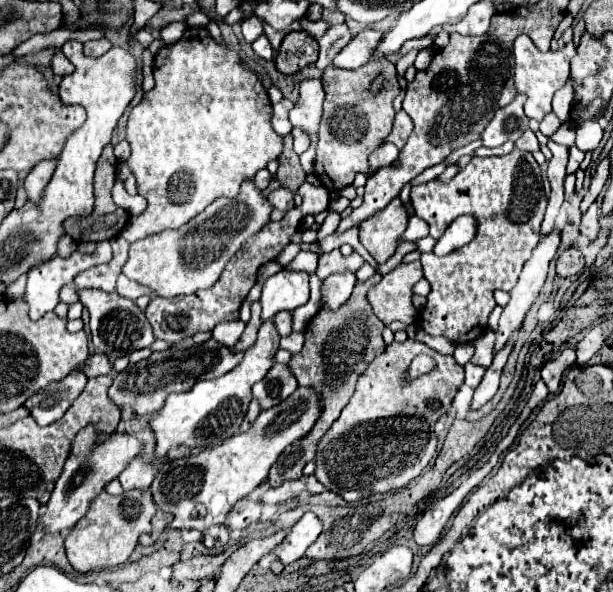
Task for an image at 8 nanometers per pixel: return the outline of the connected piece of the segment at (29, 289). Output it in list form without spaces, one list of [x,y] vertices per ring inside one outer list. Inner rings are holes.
[[[98,242],[96,244],[96,252],[94,254],[82,254],[82,252],[74,252],[70,254],[68,258],[62,258],[62,256],[56,256],[56,258],[50,258],[48,262],[42,262],[40,266],[34,266],[30,272],[28,272],[28,282],[26,282],[26,292],[22,296],[22,300],[28,304],[30,308],[30,318],[32,320],[38,320],[42,318],[46,312],[54,310],[56,304],[58,304],[58,292],[64,284],[70,284],[74,280],[74,276],[86,268],[92,268],[92,266],[98,266],[102,262],[108,262],[108,258],[112,258],[112,248],[110,248],[110,242]]]

